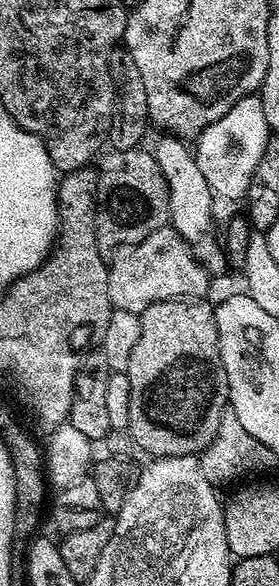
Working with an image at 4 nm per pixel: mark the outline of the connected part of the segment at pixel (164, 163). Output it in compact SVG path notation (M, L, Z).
M163 135L153 154L162 175L166 179L166 185L170 193L170 226L183 240L192 246L195 258L208 270L210 274L221 273L227 269L226 256L222 252L220 242L211 233L211 207L214 198L208 187L208 182L202 176L198 168L194 152L188 144L178 136Z

